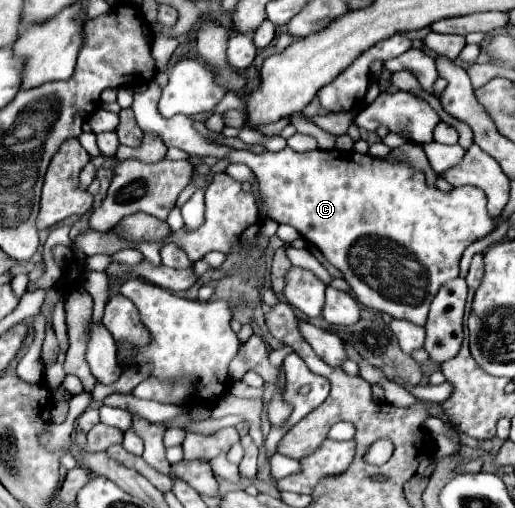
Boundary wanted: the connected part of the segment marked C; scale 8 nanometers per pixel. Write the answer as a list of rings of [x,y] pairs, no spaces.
[[[151,80],[145,92],[133,96],[135,100],[131,108],[139,128],[145,134],[161,138],[167,148],[175,146],[187,154],[197,156],[227,156],[231,162],[247,164],[257,178],[257,190],[263,206],[267,208],[267,216],[279,224],[293,226],[307,242],[317,246],[323,256],[343,272],[343,278],[353,288],[357,302],[365,308],[387,312],[393,318],[413,322],[415,326],[425,326],[431,301],[439,286],[445,282],[445,278],[449,280],[459,276],[459,260],[463,250],[495,228],[495,220],[487,214],[485,208],[485,194],[475,186],[453,188],[449,194],[445,194],[437,188],[429,188],[425,184],[425,174],[413,168],[409,162],[383,160],[353,150],[349,150],[349,154],[343,154],[341,150],[313,150],[299,154],[291,148],[265,154],[255,154],[251,150],[231,150],[229,146],[211,144],[205,136],[197,134],[189,116],[177,114],[173,118],[163,118],[157,110],[159,94],[159,84]]]

